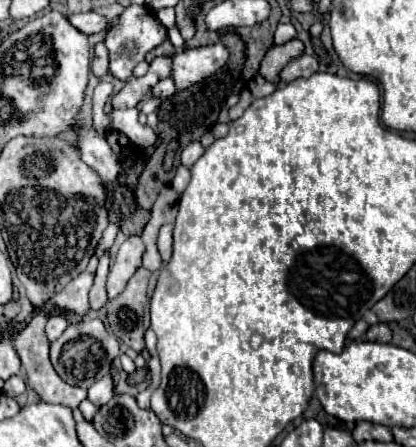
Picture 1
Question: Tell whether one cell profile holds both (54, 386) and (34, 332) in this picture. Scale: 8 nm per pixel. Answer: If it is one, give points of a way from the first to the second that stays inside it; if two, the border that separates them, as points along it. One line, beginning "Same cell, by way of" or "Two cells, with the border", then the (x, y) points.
Same cell, by way of (42, 359)

